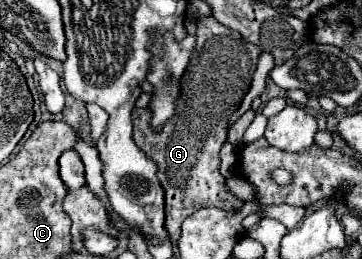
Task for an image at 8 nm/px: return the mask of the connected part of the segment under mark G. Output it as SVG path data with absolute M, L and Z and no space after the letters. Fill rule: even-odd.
M214 16L198 18L196 20L196 50L182 76L182 96L176 102L178 104L176 116L164 126L160 134L154 134L150 128L150 110L134 108L132 112L134 142L148 158L152 158L158 164L158 178L166 192L166 232L169 233L172 243L176 243L180 237L182 218L188 218L190 214L206 206L216 206L222 210L236 210L242 202L228 190L224 176L218 172L218 166L220 166L218 154L228 136L228 118L238 110L244 94L248 92L260 54L262 50L258 46L244 42L244 38L236 30L222 26Z

